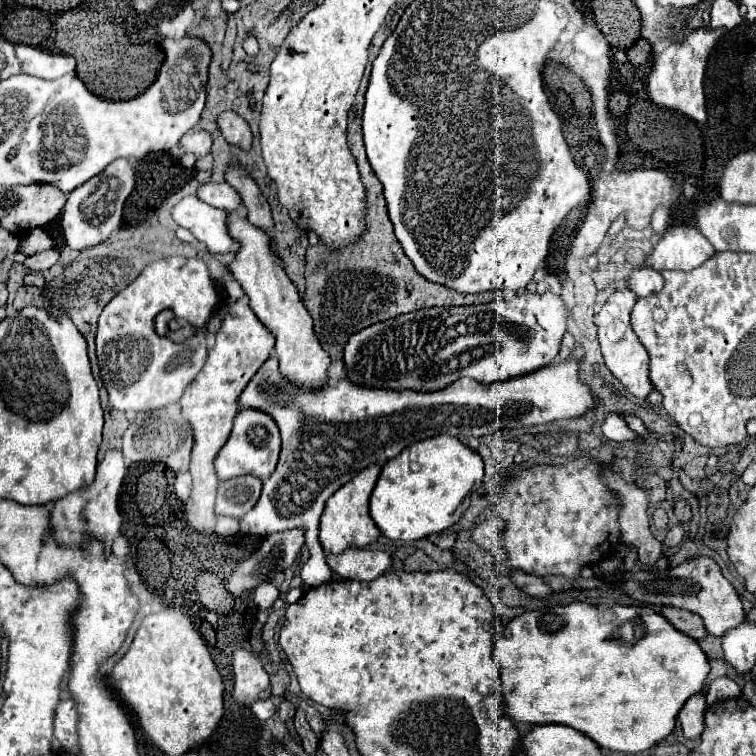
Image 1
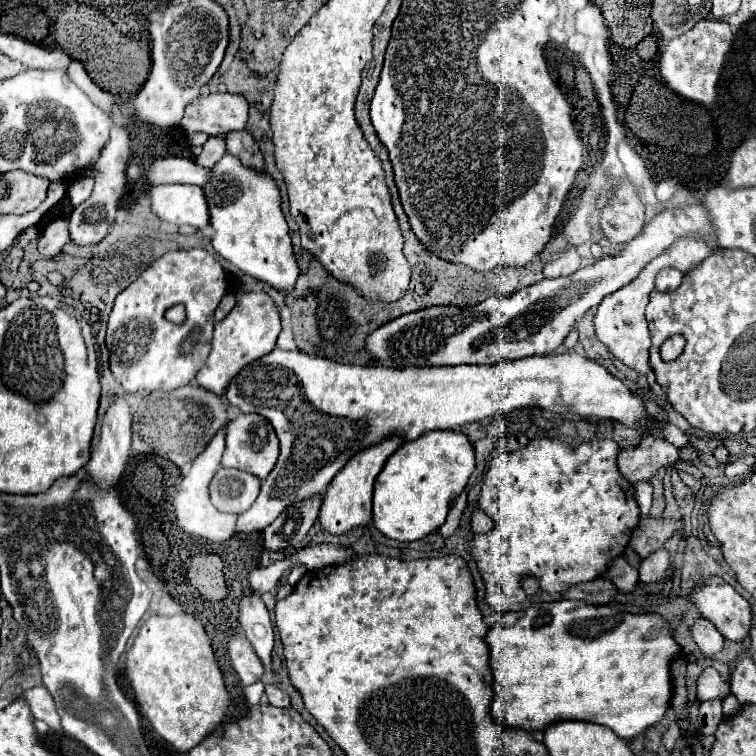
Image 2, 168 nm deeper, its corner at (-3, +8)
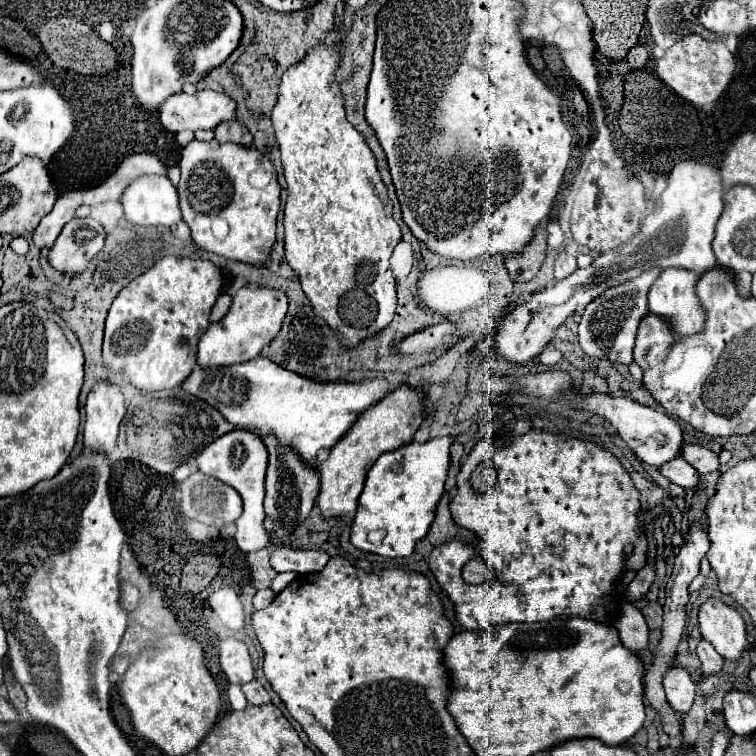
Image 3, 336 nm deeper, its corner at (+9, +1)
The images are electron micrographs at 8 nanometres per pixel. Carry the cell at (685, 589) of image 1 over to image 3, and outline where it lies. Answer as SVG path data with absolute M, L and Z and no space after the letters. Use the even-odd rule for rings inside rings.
M712 598L704 602L698 612L698 622L702 638L708 640L726 660L738 660L748 646L744 618L722 600Z

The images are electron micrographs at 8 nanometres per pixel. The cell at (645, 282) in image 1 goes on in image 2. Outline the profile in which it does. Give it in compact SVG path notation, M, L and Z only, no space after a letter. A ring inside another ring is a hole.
M662 269L656 275L656 289L658 291L674 291L680 285L680 279L682 279L682 271Z

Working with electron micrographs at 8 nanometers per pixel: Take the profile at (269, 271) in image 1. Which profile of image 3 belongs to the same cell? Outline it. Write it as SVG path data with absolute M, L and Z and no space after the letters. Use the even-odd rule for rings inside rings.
M192 140L180 152L180 182L178 182L178 198L184 222L192 230L192 240L202 250L212 250L220 256L250 262L256 266L264 266L268 260L270 248L276 240L276 216L280 210L280 184L278 172L268 156L264 156L254 146L238 146L238 144L218 144L214 140L200 142Z

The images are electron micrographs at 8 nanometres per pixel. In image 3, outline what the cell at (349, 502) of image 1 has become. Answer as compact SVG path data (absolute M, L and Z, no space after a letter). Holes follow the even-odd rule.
M420 380L418 384L400 384L396 390L388 392L380 402L366 408L350 430L332 446L328 460L320 466L320 494L318 508L324 518L356 514L358 496L362 492L364 480L372 464L380 454L396 450L414 440L416 430L424 420L424 404L430 392L430 382Z

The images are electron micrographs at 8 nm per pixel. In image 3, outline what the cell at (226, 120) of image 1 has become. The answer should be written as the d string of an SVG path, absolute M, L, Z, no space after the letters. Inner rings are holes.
M196 90L194 94L186 94L186 92L178 92L172 98L168 98L162 106L160 106L160 122L166 130L170 132L180 132L180 130L212 130L216 128L220 122L232 120L234 118L234 110L236 104L230 96L222 94L222 92L214 92L214 90Z

